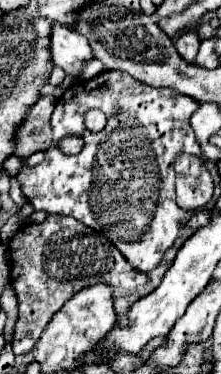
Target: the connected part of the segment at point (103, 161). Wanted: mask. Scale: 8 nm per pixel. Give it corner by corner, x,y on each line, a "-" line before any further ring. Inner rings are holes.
104,70
90,80
70,86
60,96
60,102
56,104
52,114
54,144
46,150
46,156
38,166
28,168
24,164
16,180
20,182
24,196
36,210
72,216
102,234
134,234
134,238
118,238
118,250
126,256
126,260
130,260
130,264
134,264
136,270
150,272
162,262
164,252
178,238
180,228
194,216
194,212
186,212
174,202
174,158
182,152
194,154
198,158
202,156
200,144
190,126
190,116
196,112
196,108
198,102
194,98
178,94
176,90
152,88
130,78
130,74
-
90,108
100,108
108,116
106,128
98,134
88,132
84,126
84,114
-
66,134
78,134
84,138
86,144
78,156
66,156
58,148
58,140

